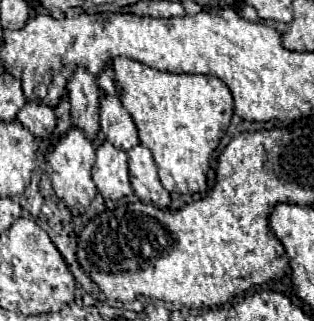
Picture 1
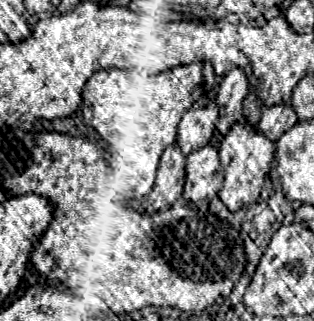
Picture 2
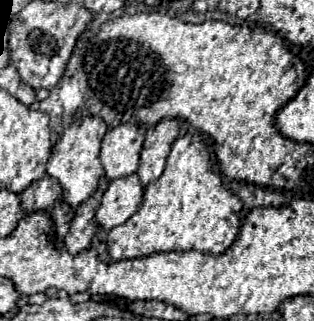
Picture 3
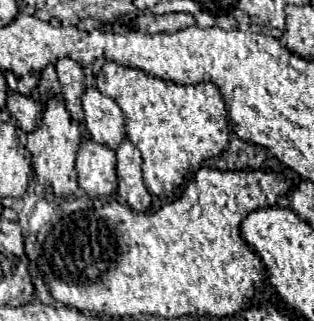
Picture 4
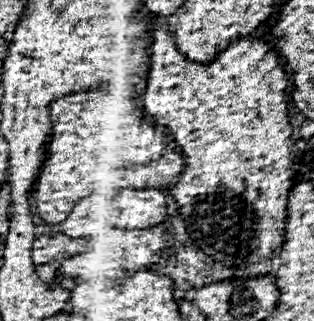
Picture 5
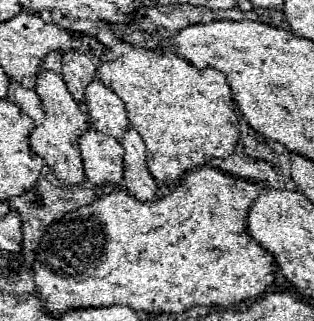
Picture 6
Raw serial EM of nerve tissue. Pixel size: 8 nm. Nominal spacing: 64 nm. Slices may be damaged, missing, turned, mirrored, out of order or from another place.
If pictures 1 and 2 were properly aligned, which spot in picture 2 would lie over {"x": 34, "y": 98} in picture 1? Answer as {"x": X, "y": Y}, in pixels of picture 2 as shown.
{"x": 278, "y": 104}

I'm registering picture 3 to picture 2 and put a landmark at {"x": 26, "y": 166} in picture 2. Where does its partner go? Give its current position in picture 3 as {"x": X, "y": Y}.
{"x": 302, "y": 168}

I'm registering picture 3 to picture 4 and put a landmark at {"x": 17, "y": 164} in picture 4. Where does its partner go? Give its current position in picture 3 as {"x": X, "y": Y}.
{"x": 40, "y": 145}

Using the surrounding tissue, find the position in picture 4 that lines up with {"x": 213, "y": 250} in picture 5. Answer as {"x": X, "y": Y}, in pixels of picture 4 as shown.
{"x": 49, "y": 237}

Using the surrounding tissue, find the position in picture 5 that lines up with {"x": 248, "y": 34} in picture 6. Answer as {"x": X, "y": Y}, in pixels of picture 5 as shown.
{"x": 16, "y": 74}

